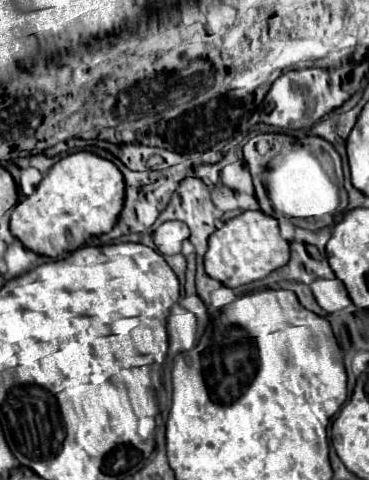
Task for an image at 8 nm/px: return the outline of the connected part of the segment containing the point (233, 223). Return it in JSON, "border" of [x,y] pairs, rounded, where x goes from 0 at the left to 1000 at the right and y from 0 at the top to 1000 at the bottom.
{"border":[[[661,440],[645,452],[612,460],[564,498],[564,523],[553,531],[558,569],[612,598],[656,598],[683,585],[726,577],[743,560],[775,552],[786,540],[780,502],[753,481],[753,460],[710,440]]]}

